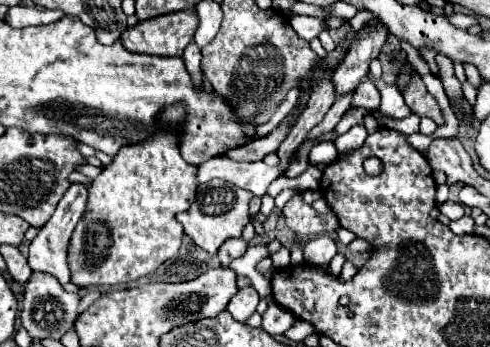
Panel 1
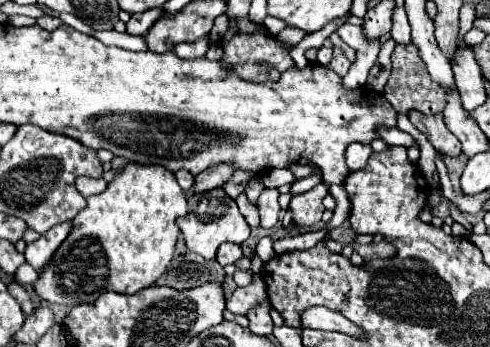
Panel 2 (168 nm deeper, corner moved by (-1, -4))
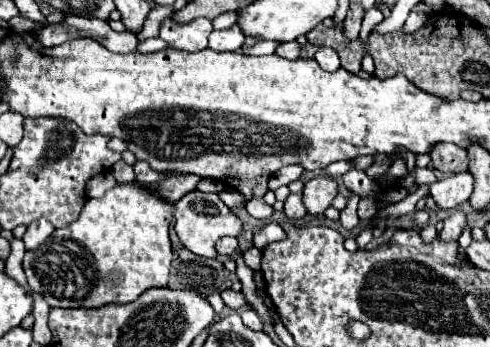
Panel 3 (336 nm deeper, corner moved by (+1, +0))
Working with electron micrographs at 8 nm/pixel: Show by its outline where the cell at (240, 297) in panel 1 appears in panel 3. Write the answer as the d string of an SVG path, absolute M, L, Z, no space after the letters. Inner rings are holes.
M226 289L226 291L222 291L220 295L222 295L222 299L224 299L224 303L226 303L228 309L238 311L238 309L242 309L242 307L246 305L244 295L242 295L242 293L236 293L236 291L232 291L232 289Z

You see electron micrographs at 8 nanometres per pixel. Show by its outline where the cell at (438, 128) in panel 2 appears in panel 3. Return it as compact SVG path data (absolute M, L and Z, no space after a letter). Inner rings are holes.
M434 145L430 151L434 169L442 173L462 173L468 171L468 155L464 149L458 149L456 145Z

